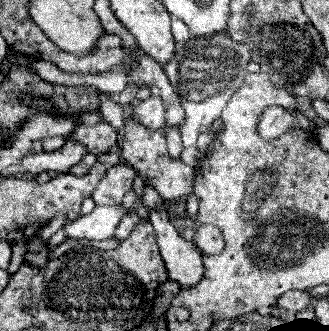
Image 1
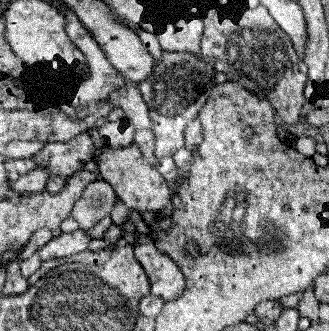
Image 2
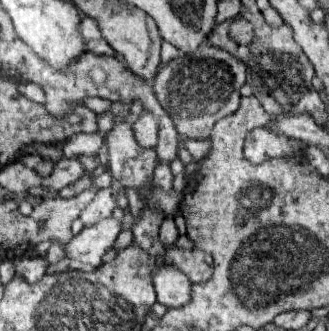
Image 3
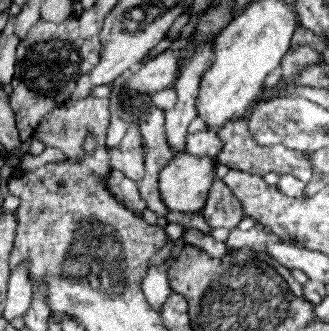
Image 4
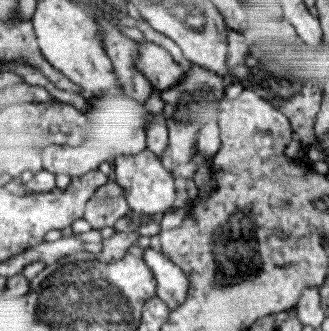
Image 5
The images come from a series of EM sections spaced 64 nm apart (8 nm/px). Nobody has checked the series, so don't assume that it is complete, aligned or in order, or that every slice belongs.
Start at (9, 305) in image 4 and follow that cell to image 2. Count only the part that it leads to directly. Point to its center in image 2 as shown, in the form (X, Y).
(308, 305)

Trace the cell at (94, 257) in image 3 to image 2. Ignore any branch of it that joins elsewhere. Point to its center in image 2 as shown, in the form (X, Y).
(66, 245)

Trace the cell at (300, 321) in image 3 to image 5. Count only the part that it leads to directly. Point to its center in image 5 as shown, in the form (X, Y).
(260, 330)

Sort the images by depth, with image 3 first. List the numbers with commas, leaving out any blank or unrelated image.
3, 1, 2, 5, 4

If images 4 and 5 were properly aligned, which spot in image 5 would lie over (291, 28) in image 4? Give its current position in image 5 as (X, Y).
(37, 28)

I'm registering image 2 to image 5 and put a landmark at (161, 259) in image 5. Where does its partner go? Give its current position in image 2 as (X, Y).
(153, 252)

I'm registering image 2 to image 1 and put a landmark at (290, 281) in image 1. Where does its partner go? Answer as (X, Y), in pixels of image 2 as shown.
(273, 289)

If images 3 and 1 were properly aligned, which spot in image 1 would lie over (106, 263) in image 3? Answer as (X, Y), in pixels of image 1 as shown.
(118, 242)

